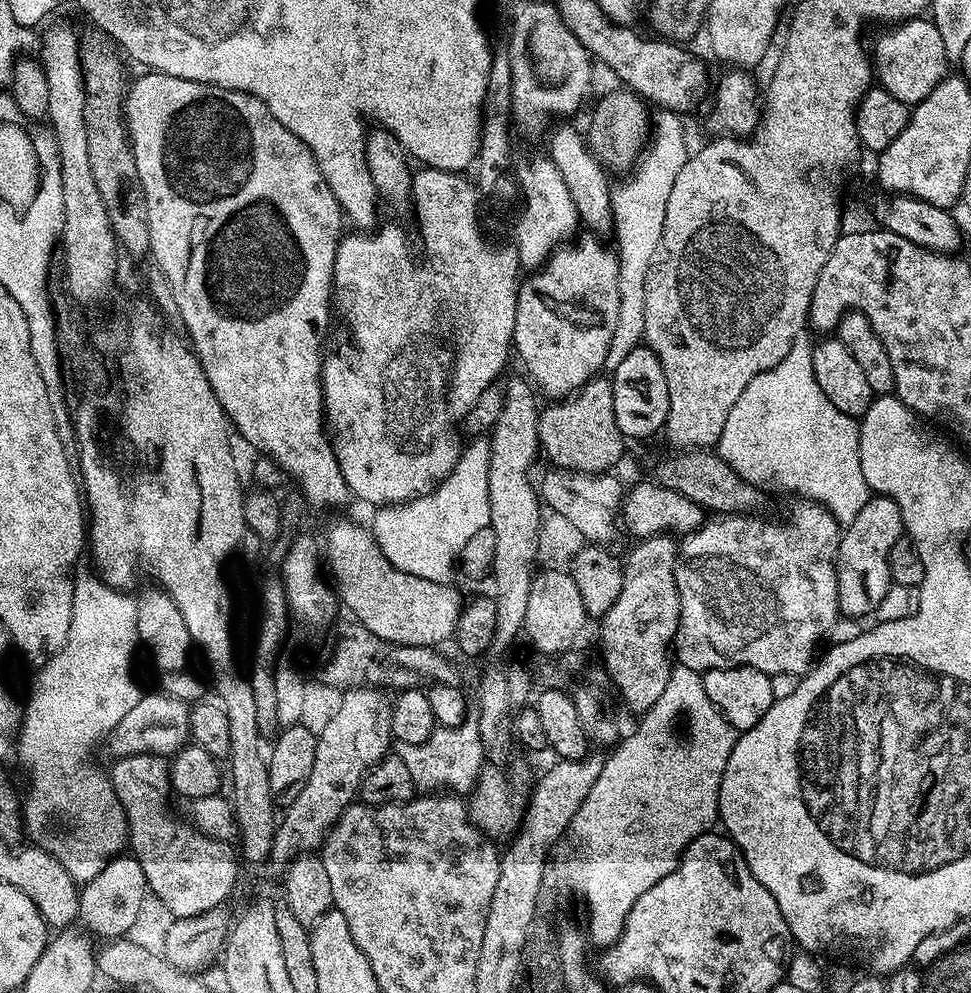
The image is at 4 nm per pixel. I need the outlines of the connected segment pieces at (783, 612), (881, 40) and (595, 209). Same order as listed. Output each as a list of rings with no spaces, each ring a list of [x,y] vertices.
[[[800,498],[795,502],[797,504],[789,510],[788,521],[785,524],[763,520],[765,517],[760,514],[720,514],[709,519],[697,532],[691,533],[685,539],[688,540],[685,544],[679,545],[674,578],[680,599],[680,625],[674,641],[674,656],[682,666],[690,666],[690,670],[701,674],[709,672],[711,668],[753,668],[762,670],[769,676],[783,672],[803,676],[813,667],[818,656],[816,647],[828,640],[831,627],[842,616],[838,594],[838,574],[836,573],[836,555],[840,549],[842,526],[836,521],[834,514],[830,514],[828,508],[823,508],[815,500]]]
[[[915,17],[901,21],[882,33],[872,45],[873,69],[879,85],[903,104],[915,106],[925,100],[949,73],[949,49],[931,19]]]
[[[560,122],[556,129],[553,127],[547,133],[548,149],[546,155],[549,160],[558,166],[558,174],[562,174],[566,186],[570,190],[570,198],[574,198],[574,206],[580,215],[580,224],[586,226],[589,231],[602,234],[603,231],[612,228],[612,184],[608,182],[607,171],[596,156],[593,155],[591,148],[583,131],[571,128],[571,123]]]

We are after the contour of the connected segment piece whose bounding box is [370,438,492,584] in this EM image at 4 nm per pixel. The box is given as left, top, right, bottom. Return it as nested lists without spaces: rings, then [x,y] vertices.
[[[476,438],[473,444],[463,449],[454,466],[454,470],[441,482],[430,494],[419,496],[417,500],[408,500],[404,504],[389,504],[375,509],[376,517],[370,523],[370,531],[378,542],[382,554],[398,570],[406,574],[418,574],[418,578],[430,578],[430,582],[439,584],[449,583],[453,579],[452,571],[458,568],[458,561],[466,542],[478,534],[478,530],[489,527],[492,523],[490,516],[490,486],[488,475],[490,474],[490,458],[492,446],[487,439]]]

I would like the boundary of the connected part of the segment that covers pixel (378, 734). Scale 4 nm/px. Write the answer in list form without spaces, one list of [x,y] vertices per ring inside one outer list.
[[[357,686],[355,688],[347,689],[343,693],[344,696],[340,700],[340,705],[336,708],[336,713],[329,718],[324,724],[324,729],[319,729],[318,735],[316,737],[316,749],[314,750],[314,770],[310,770],[310,779],[306,781],[306,786],[302,786],[302,794],[298,794],[298,798],[294,798],[288,805],[288,813],[283,813],[282,819],[277,823],[276,834],[272,839],[272,854],[271,859],[273,861],[277,860],[281,866],[287,866],[296,859],[297,856],[301,854],[311,853],[313,850],[319,849],[323,845],[324,841],[328,838],[328,831],[333,828],[333,826],[338,822],[340,815],[351,806],[352,803],[357,799],[358,793],[360,791],[360,784],[364,781],[364,776],[370,771],[372,767],[380,763],[385,756],[389,755],[390,749],[393,747],[394,741],[392,738],[392,700],[390,699],[389,693],[387,691],[370,688],[367,686]]]

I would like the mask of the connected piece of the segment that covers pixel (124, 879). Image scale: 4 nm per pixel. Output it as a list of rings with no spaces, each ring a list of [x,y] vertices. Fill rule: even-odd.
[[[121,854],[112,857],[108,861],[107,866],[94,877],[91,882],[83,885],[79,889],[80,895],[80,913],[79,923],[84,923],[90,931],[96,936],[104,936],[103,938],[121,938],[127,937],[130,926],[134,923],[134,918],[141,909],[142,900],[150,895],[148,891],[148,883],[146,882],[146,874],[142,872],[142,866],[137,862],[135,856],[131,854]]]

